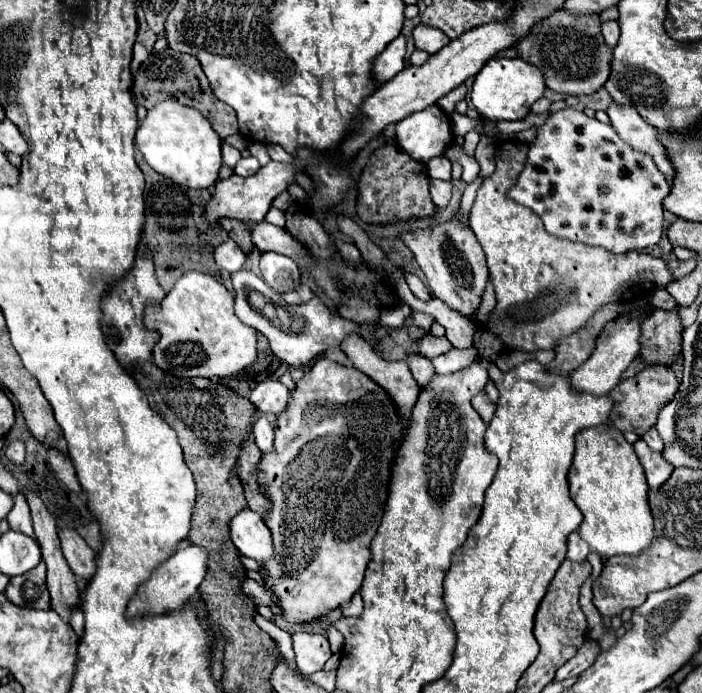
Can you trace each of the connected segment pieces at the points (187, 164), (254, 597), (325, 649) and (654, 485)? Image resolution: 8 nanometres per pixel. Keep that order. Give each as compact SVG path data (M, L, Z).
M172 99L158 103L142 121L136 133L136 145L154 171L172 179L174 183L180 183L182 187L208 189L218 181L222 167L220 137L208 119L194 107L180 105Z
M244 579L244 581L242 581L242 589L244 589L244 595L246 595L250 601L262 603L262 605L268 605L268 607L274 607L272 593L268 593L258 581L254 581L254 579Z
M292 633L296 667L302 675L312 675L322 669L322 665L332 655L330 643L324 635L314 633Z
M642 439L636 441L634 445L636 453L638 453L638 459L646 471L646 479L648 479L648 487L650 489L658 489L674 471L672 465L668 465L664 461L664 455L660 451L652 451Z

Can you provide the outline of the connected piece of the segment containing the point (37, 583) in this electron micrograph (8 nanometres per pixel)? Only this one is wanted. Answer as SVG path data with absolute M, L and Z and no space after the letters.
M40 563L20 577L12 577L6 587L6 595L14 605L26 605L32 609L50 609L50 595L46 589L46 565Z

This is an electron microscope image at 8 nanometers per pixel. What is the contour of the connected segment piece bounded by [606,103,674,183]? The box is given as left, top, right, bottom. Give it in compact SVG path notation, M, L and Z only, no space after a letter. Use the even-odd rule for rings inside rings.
M612 103L606 109L610 123L614 127L614 131L632 147L636 147L638 151L644 151L648 155L652 155L654 163L658 165L658 169L666 175L666 179L672 183L674 179L674 167L672 163L666 159L666 151L662 151L662 143L656 139L658 131L652 129L640 115L638 111L634 111L634 107L620 107L618 103Z

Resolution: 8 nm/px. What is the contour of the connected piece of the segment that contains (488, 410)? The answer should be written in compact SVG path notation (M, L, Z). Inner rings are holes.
M480 392L474 396L471 403L474 409L478 412L478 414L485 422L491 421L496 406L492 401L490 401L490 399L488 399L488 397L486 397L486 394L484 392Z

